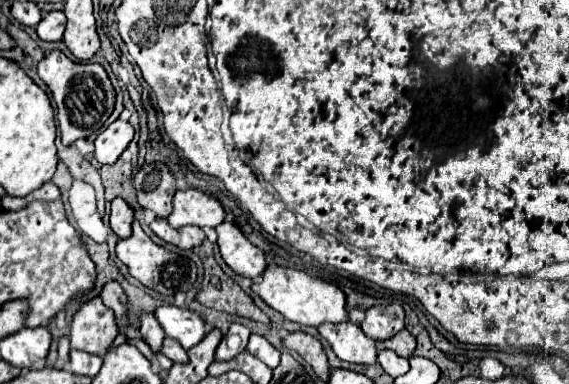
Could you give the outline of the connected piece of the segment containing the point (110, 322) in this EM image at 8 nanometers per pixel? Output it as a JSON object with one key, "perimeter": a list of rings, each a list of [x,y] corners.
{"perimeter":[[[99,296],[79,300],[79,310],[71,320],[71,348],[101,356],[117,334],[115,314],[111,308],[105,308]]]}

